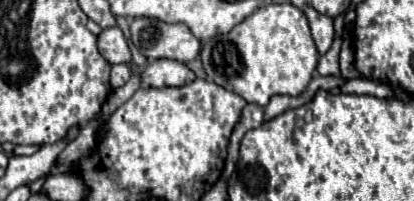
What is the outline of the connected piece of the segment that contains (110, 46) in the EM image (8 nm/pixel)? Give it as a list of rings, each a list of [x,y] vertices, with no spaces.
[[[119,27],[113,29],[105,29],[99,35],[99,51],[101,55],[111,63],[131,63],[131,51],[127,47],[127,39],[123,37],[123,31]]]

